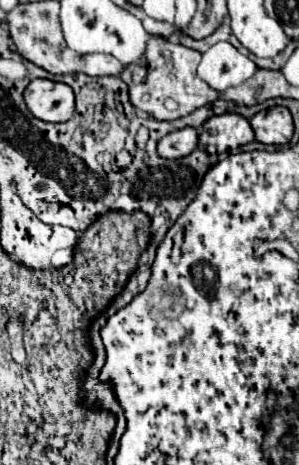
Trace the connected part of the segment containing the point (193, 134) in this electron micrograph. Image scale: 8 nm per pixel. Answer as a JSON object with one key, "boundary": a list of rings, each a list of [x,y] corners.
{"boundary":[[[185,127],[165,135],[157,145],[157,153],[163,159],[181,159],[193,153],[195,147],[197,147],[197,131],[193,127]]]}

